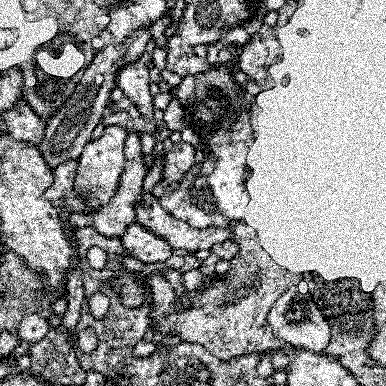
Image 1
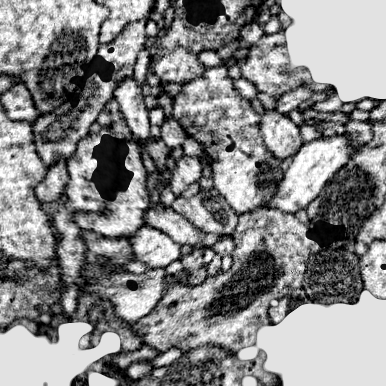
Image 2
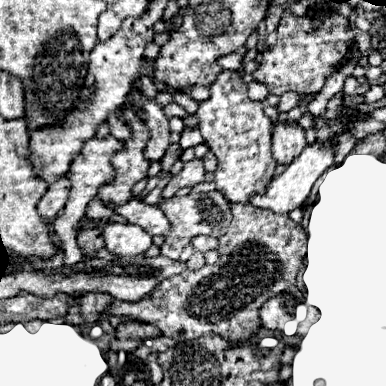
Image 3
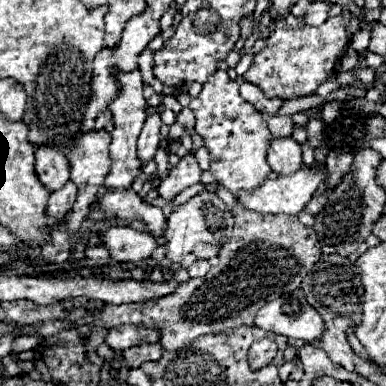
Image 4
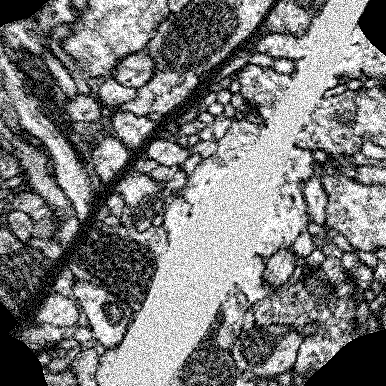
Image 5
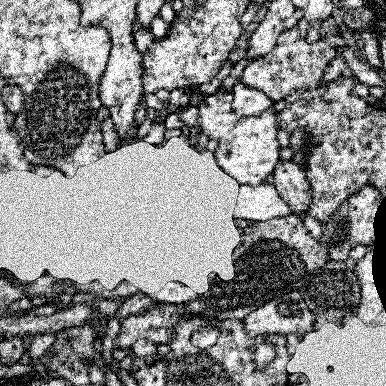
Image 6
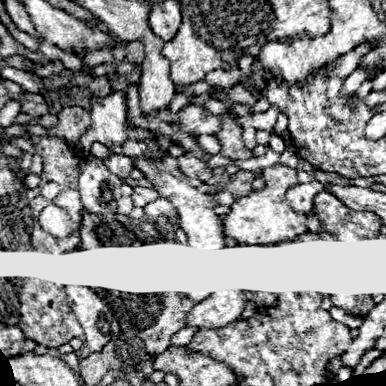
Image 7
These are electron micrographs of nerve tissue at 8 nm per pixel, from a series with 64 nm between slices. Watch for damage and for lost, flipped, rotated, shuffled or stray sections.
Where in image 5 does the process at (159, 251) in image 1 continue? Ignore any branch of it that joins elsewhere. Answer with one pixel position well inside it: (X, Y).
(112, 163)

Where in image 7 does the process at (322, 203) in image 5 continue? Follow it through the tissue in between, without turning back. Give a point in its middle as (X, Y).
(300, 198)

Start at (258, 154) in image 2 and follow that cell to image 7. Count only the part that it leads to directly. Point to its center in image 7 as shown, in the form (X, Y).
(262, 217)

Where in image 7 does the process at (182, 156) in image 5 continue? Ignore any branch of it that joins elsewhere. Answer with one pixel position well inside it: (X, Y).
(191, 167)

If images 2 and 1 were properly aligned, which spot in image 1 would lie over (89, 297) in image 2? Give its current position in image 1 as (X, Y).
(91, 290)

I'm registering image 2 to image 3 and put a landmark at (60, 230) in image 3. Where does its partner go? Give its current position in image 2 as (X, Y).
(60, 225)

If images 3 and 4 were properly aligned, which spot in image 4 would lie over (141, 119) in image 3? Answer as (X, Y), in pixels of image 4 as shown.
(136, 111)

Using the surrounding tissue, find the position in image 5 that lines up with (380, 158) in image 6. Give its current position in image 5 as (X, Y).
(318, 335)

